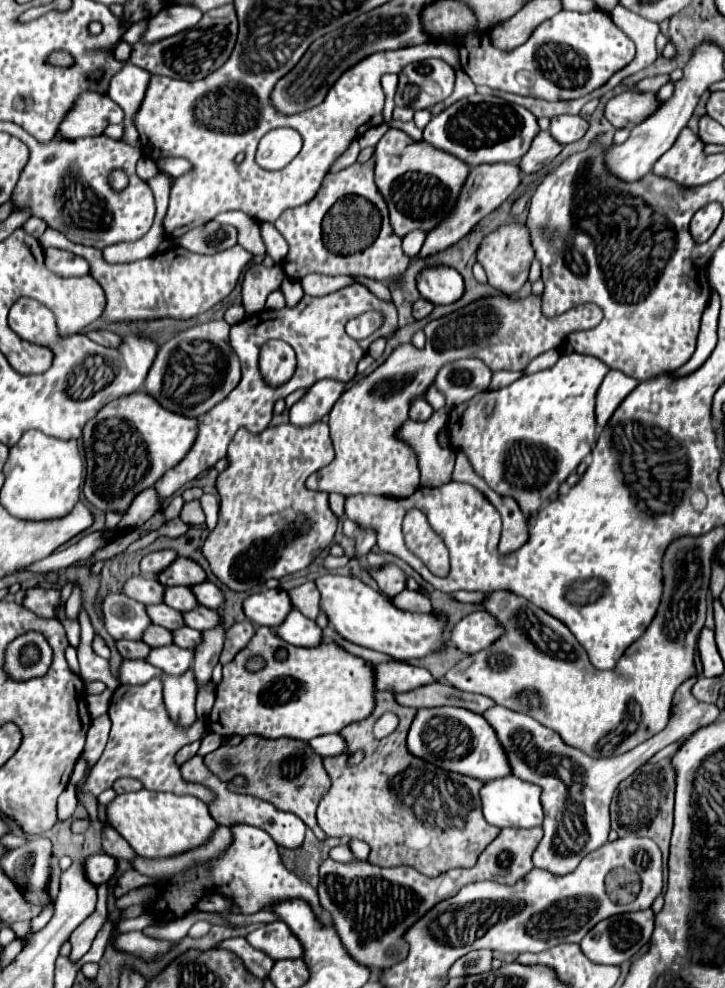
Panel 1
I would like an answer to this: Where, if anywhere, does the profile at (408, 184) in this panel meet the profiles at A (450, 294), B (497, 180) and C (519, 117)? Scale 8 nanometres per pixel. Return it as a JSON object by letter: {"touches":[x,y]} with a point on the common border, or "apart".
{"A":"apart","B":{"touches":[453,206]},"C":{"touches":[446,152]}}

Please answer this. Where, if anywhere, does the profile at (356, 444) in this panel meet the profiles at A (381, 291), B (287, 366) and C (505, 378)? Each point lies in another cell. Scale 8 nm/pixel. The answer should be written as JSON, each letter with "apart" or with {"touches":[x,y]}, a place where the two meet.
{"A":"apart","B":"apart","C":{"touches":[507,370]}}

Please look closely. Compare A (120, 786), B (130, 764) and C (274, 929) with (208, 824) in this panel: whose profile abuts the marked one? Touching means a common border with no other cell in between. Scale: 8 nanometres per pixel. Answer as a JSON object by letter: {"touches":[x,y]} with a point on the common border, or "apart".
{"A":{"touches":[130,792]},"B":{"touches":[177,794]},"C":"apart"}

